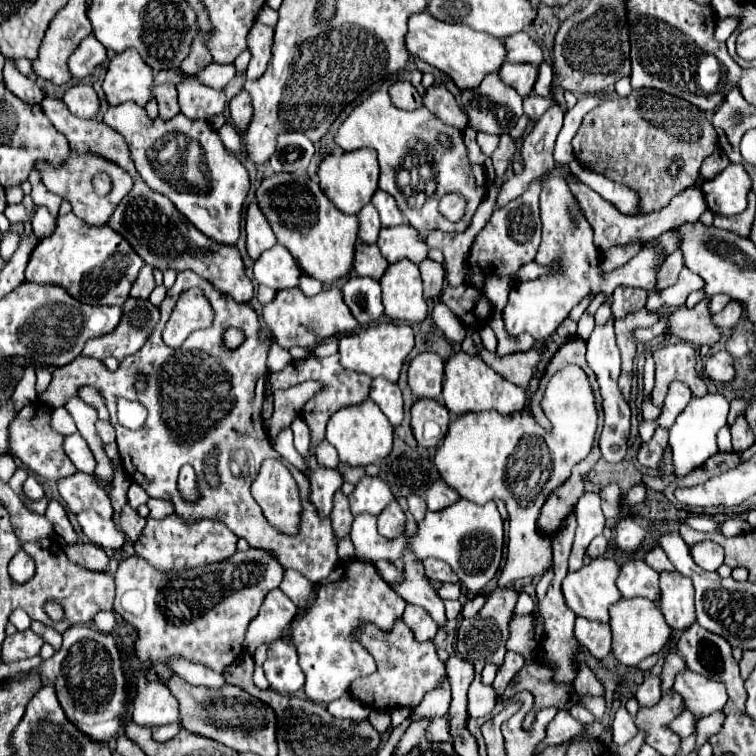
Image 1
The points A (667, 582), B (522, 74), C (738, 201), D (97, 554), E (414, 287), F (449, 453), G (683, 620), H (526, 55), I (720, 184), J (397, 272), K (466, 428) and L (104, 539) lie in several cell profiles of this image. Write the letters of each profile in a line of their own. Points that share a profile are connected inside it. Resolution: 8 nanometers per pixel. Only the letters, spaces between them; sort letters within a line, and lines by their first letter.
A G
B
C I
D
E J
F K
H
L

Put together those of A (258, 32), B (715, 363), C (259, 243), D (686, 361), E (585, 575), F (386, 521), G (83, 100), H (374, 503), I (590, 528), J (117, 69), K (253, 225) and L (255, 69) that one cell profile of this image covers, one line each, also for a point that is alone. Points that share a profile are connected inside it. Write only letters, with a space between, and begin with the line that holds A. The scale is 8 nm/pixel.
A L
B
C K
D
E
F
G
H
I
J

